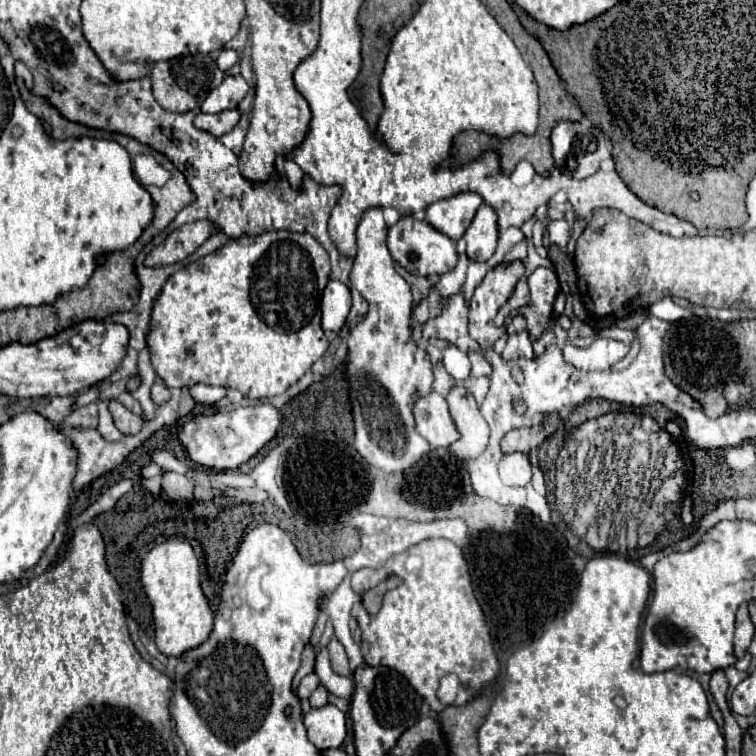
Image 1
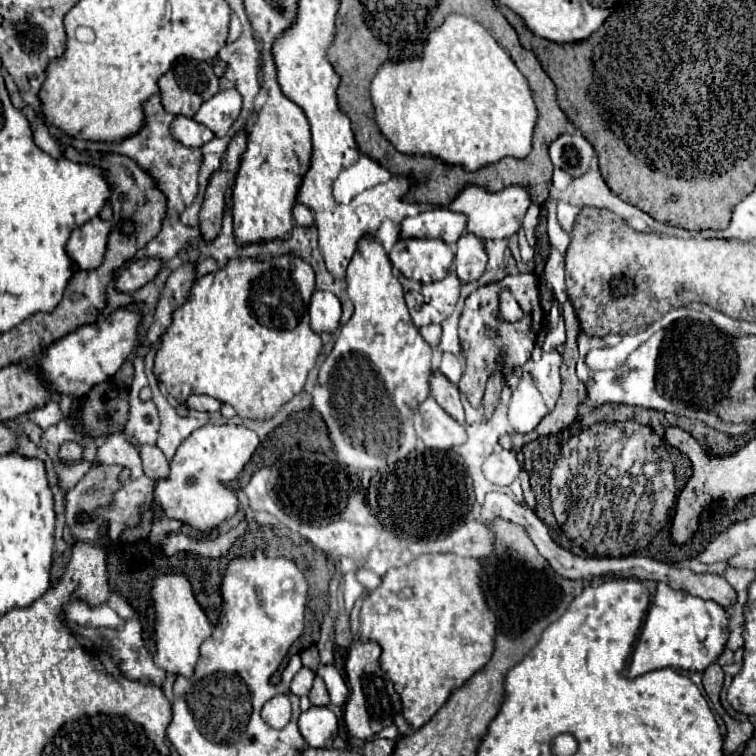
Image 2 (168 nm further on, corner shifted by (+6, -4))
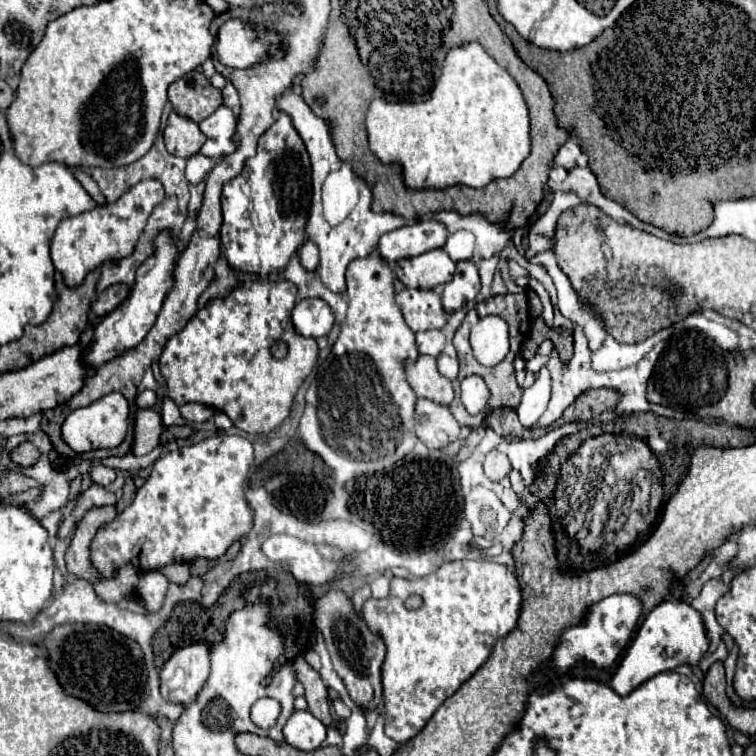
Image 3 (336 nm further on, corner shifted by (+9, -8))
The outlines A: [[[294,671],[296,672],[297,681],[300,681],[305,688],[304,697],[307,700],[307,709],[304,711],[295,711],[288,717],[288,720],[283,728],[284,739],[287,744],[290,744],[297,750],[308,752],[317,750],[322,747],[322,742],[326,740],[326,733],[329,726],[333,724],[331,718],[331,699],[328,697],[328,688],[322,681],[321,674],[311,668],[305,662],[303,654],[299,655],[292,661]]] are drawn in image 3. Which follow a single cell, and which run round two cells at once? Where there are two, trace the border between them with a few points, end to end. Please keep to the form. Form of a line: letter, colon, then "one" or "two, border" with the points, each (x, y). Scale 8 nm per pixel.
A: two, border (306, 709), (317, 717), (327, 727)

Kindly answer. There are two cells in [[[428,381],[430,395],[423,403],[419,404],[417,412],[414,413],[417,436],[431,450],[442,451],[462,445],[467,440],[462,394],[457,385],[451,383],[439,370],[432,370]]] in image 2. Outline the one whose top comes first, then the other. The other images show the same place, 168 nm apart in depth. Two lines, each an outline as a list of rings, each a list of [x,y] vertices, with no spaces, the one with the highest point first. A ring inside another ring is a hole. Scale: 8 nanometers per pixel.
[[[432,370],[429,376],[430,395],[449,416],[465,424],[465,411],[462,394],[456,384],[445,377],[439,370]]]
[[[431,395],[419,404],[414,416],[417,436],[431,450],[447,450],[467,440],[465,424],[449,416]]]

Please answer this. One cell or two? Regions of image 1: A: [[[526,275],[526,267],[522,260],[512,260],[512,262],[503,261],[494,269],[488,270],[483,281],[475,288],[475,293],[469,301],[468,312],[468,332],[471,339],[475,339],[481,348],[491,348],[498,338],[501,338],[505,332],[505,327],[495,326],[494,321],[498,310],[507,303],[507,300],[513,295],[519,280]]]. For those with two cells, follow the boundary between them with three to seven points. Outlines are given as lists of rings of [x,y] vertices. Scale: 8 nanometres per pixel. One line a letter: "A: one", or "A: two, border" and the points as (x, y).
A: one

